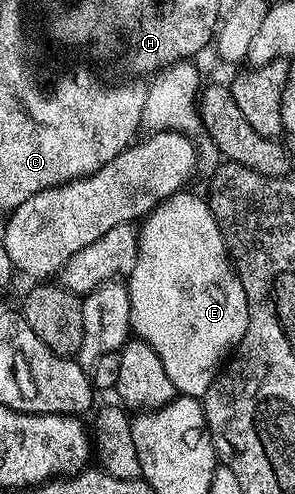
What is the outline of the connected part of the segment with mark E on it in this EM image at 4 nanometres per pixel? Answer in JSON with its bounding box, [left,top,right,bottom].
[128,192,248,399]

